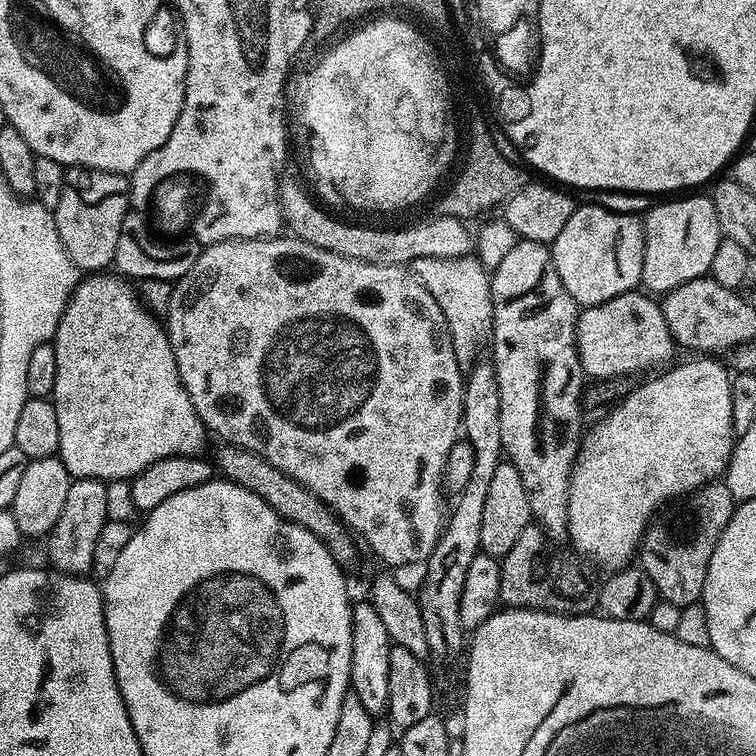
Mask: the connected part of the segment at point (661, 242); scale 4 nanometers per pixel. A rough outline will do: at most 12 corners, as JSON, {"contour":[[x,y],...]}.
{"contour":[[711,195],[645,216],[640,284],[663,294],[709,275],[722,239]]}

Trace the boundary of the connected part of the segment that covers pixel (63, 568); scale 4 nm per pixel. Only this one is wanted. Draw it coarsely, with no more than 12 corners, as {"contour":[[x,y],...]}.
{"contour":[[73,479],[46,540],[55,571],[91,573],[107,483]]}

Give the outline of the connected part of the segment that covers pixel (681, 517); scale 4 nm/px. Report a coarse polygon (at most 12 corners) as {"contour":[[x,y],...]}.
{"contour":[[723,482],[703,484],[649,524],[638,564],[659,599],[703,597],[730,522]]}

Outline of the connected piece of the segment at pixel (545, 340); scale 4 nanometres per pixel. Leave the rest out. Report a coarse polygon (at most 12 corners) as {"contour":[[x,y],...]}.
{"contour":[[551,247],[490,276],[504,456],[568,540],[586,377]]}

